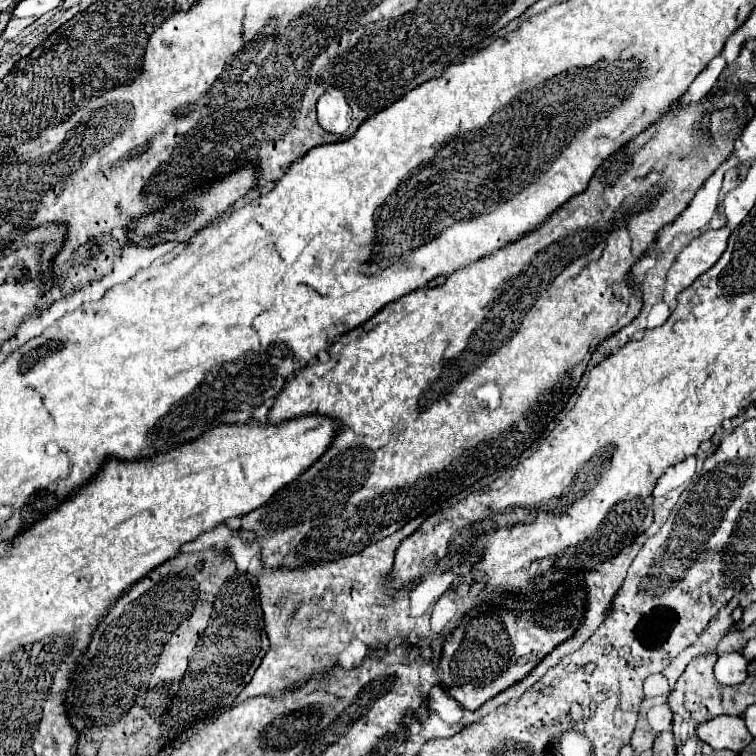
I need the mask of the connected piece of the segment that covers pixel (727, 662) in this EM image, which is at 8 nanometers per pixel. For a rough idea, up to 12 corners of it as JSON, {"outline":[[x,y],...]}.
{"outline":[[740,652],[720,654],[714,676],[724,686],[746,680],[748,660]]}

